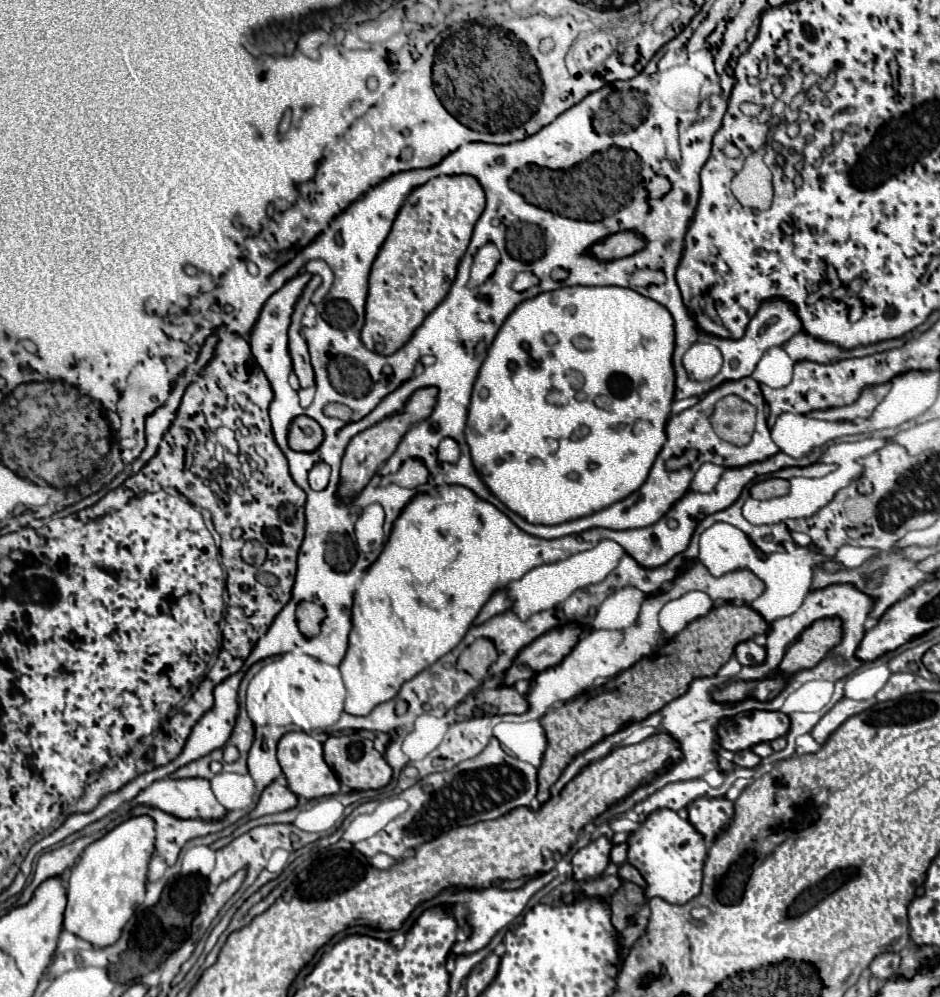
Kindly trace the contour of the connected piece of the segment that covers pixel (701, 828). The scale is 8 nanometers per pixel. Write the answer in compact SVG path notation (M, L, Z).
M700 797L688 807L688 821L704 837L706 843L712 843L720 833L724 833L732 817L734 809L726 797Z

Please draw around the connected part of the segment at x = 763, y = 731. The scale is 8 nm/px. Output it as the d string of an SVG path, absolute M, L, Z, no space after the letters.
M748 711L736 717L722 719L716 725L718 747L738 753L752 749L758 743L770 743L786 737L790 731L790 717L782 711Z

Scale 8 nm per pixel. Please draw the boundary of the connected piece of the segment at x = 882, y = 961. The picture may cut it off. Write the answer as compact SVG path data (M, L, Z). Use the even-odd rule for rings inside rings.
M882 953L882 955L874 957L874 961L870 963L870 973L878 981L886 981L894 975L894 971L898 967L900 967L900 955L898 953Z

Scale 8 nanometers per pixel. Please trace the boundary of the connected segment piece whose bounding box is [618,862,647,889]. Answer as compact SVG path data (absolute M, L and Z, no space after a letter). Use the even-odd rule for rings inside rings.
M628 862L620 865L618 876L624 881L630 881L643 889L647 887L647 883L640 872Z

